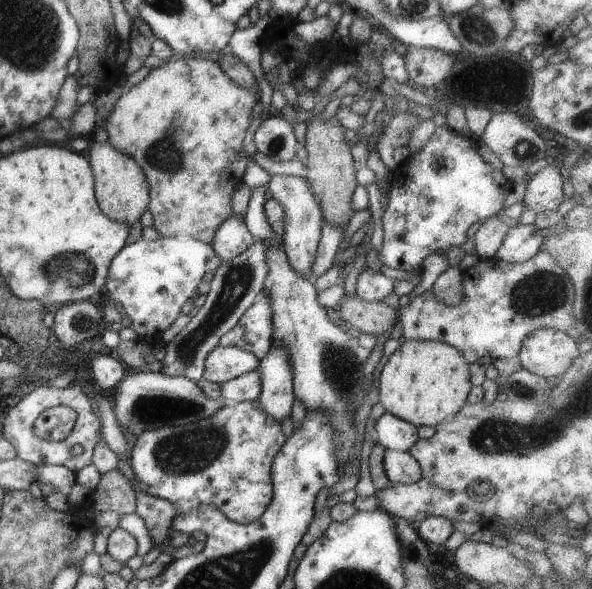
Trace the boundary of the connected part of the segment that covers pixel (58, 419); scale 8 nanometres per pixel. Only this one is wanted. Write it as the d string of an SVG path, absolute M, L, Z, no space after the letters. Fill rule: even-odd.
M54 406L42 410L32 422L35 436L46 441L63 440L73 428L76 419L74 410L66 406Z

